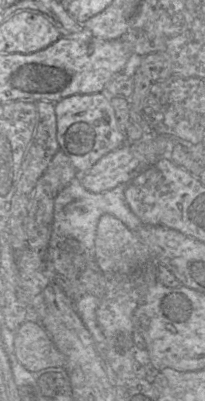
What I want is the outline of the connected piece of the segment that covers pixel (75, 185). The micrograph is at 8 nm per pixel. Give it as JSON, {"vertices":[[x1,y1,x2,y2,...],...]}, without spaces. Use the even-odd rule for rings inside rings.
{"vertices":[[81,176,74,178,67,187,55,196,53,230,49,247,54,248,56,243,62,238,72,237,83,244,90,255,94,255,97,225,104,214,113,215,129,230,137,234,143,224,126,202,126,185,121,184,103,193,92,193,83,187]]}

